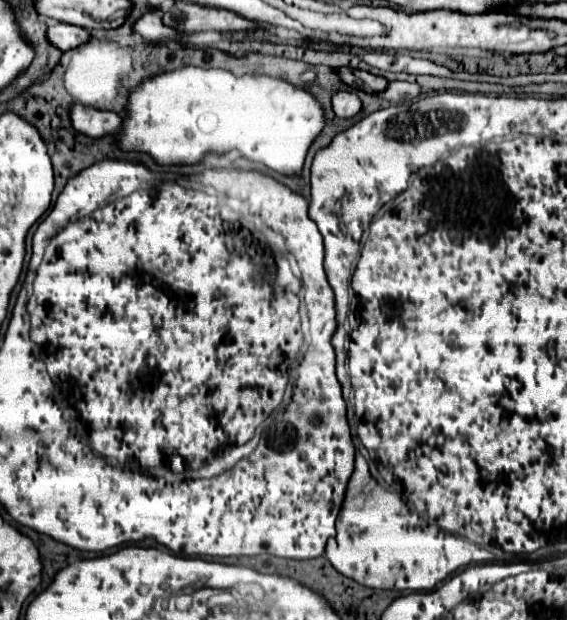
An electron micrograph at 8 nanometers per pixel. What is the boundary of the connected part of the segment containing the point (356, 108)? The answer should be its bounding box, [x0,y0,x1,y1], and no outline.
[333,93,363,119]

